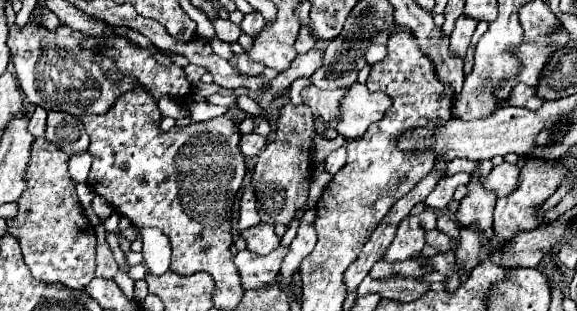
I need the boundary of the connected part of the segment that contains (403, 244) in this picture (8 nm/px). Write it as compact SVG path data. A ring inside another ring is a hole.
M429 207L419 215L405 217L397 227L397 233L389 245L389 251L385 251L383 261L387 263L405 261L415 253L419 253L425 245L425 239L423 239L425 231L435 229L435 223L437 223L437 211Z

